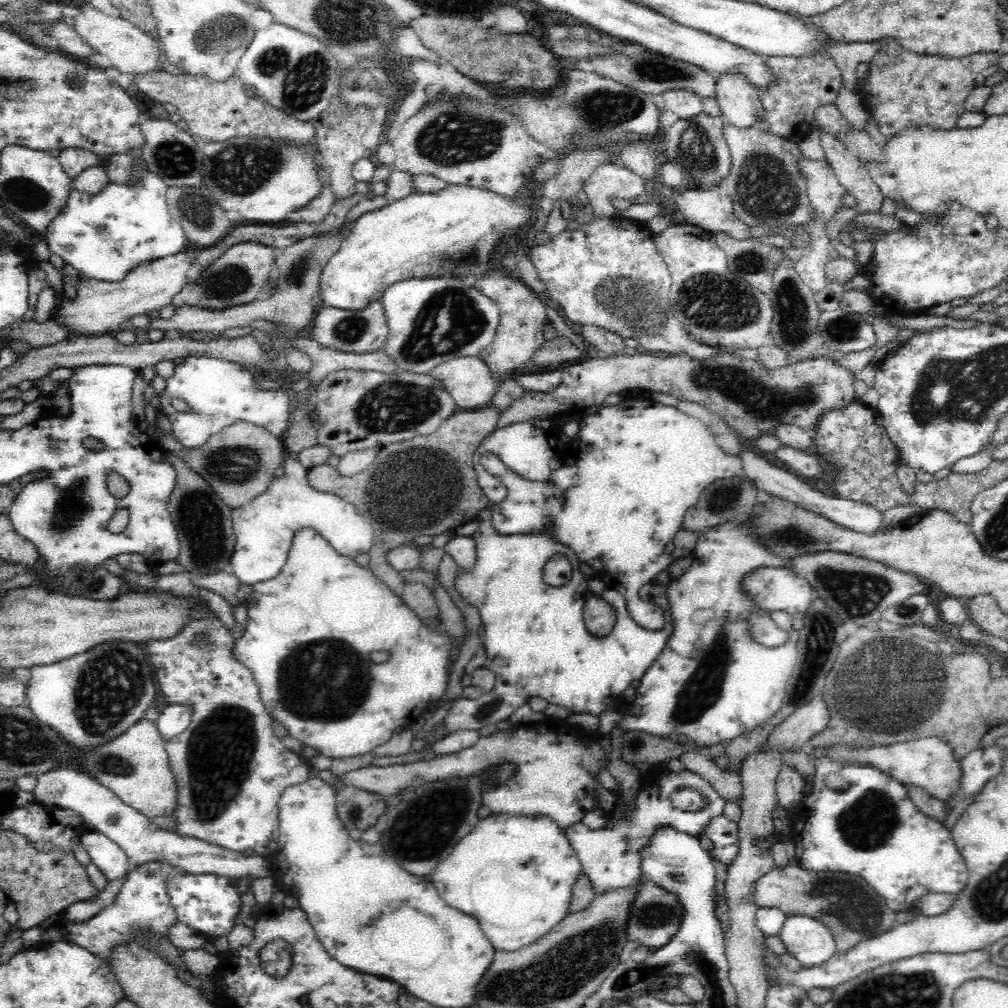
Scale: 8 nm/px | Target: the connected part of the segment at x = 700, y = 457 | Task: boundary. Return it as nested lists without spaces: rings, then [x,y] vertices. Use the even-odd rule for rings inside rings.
[[[624,399],[622,402],[620,402],[619,404],[613,405],[613,406],[608,406],[605,408],[600,408],[600,410],[598,412],[596,412],[596,414],[588,416],[588,418],[586,417],[582,417],[582,420],[580,420],[580,432],[577,434],[578,435],[578,450],[580,450],[580,456],[578,456],[578,464],[576,464],[576,466],[570,466],[570,470],[568,470],[568,468],[566,468],[566,470],[564,470],[564,466],[568,466],[568,462],[567,464],[563,464],[560,468],[556,469],[555,471],[552,472],[550,478],[547,481],[530,481],[516,473],[514,473],[514,471],[512,471],[512,469],[508,469],[494,454],[484,454],[484,456],[482,456],[481,458],[481,464],[482,467],[484,467],[484,469],[488,470],[490,474],[493,474],[496,478],[498,478],[498,480],[500,480],[500,482],[503,484],[503,486],[505,486],[505,490],[507,490],[505,492],[505,497],[501,500],[498,501],[497,503],[493,503],[491,509],[491,512],[493,514],[493,528],[495,530],[497,530],[498,533],[502,533],[503,535],[512,535],[512,534],[522,534],[522,533],[543,533],[543,532],[549,532],[550,535],[552,535],[552,539],[554,539],[554,541],[558,541],[570,548],[572,548],[572,551],[574,551],[574,553],[576,553],[576,556],[578,557],[578,559],[581,560],[581,562],[586,562],[586,564],[590,564],[590,566],[594,569],[594,577],[596,578],[600,578],[604,581],[605,585],[606,585],[606,590],[608,589],[616,589],[616,591],[622,593],[622,596],[624,596],[624,600],[626,601],[626,610],[629,612],[629,615],[633,618],[634,621],[636,621],[636,623],[638,623],[638,625],[640,625],[643,629],[650,629],[652,631],[656,631],[656,630],[660,630],[660,628],[662,628],[662,626],[664,626],[664,611],[662,611],[662,609],[660,607],[658,607],[658,605],[656,605],[656,603],[652,603],[652,602],[646,602],[645,600],[642,600],[642,597],[639,595],[639,588],[642,585],[645,585],[646,583],[650,583],[652,582],[652,580],[655,580],[655,577],[657,576],[657,574],[659,572],[662,572],[662,570],[668,568],[668,566],[670,566],[670,564],[672,564],[673,562],[673,558],[672,557],[665,557],[665,550],[667,548],[667,546],[670,546],[670,542],[672,540],[672,538],[674,538],[674,534],[678,534],[678,530],[680,530],[680,528],[678,528],[678,526],[680,526],[680,524],[682,524],[682,518],[684,518],[684,514],[686,514],[686,510],[689,510],[690,506],[694,506],[694,504],[696,504],[696,502],[698,502],[698,498],[701,496],[702,494],[702,490],[704,490],[704,488],[706,488],[706,486],[708,486],[708,484],[712,484],[712,482],[714,482],[714,480],[720,480],[720,479],[724,479],[724,478],[734,478],[734,476],[736,478],[744,478],[745,476],[745,472],[744,472],[744,467],[742,467],[743,465],[741,464],[741,458],[740,457],[732,457],[726,453],[724,453],[724,451],[722,451],[722,449],[720,449],[720,447],[718,447],[718,444],[715,442],[715,438],[713,437],[713,434],[710,433],[704,426],[704,424],[702,422],[700,422],[700,420],[697,420],[696,418],[687,416],[686,414],[680,413],[680,411],[678,411],[678,409],[676,409],[675,407],[672,406],[665,406],[664,404],[659,404],[653,400],[648,400],[648,399],[640,399],[640,400],[626,400]]]

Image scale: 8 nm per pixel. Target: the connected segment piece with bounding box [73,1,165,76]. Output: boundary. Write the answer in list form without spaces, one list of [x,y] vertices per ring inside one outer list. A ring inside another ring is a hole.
[[[88,1],[76,4],[75,21],[73,28],[75,31],[88,41],[94,52],[106,56],[110,59],[112,67],[119,70],[122,74],[131,75],[150,75],[150,72],[165,72],[162,69],[163,48],[161,41],[153,39],[149,33],[136,27],[132,22],[120,17],[106,15],[96,9]]]

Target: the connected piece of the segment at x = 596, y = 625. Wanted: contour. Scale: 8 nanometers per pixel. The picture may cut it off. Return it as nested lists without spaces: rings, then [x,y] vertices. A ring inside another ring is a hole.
[[[591,593],[583,609],[584,624],[592,635],[603,637],[612,630],[616,622],[616,611],[604,596]]]

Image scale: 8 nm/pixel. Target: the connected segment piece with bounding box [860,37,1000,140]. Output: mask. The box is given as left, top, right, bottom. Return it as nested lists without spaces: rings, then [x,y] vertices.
[[[894,37],[880,40],[880,52],[868,64],[870,74],[860,95],[878,126],[878,132],[890,140],[898,132],[923,125],[939,130],[955,128],[958,119],[966,112],[964,100],[977,87],[976,76],[990,66],[999,65],[998,54],[977,53],[960,59],[918,55],[902,48]]]

